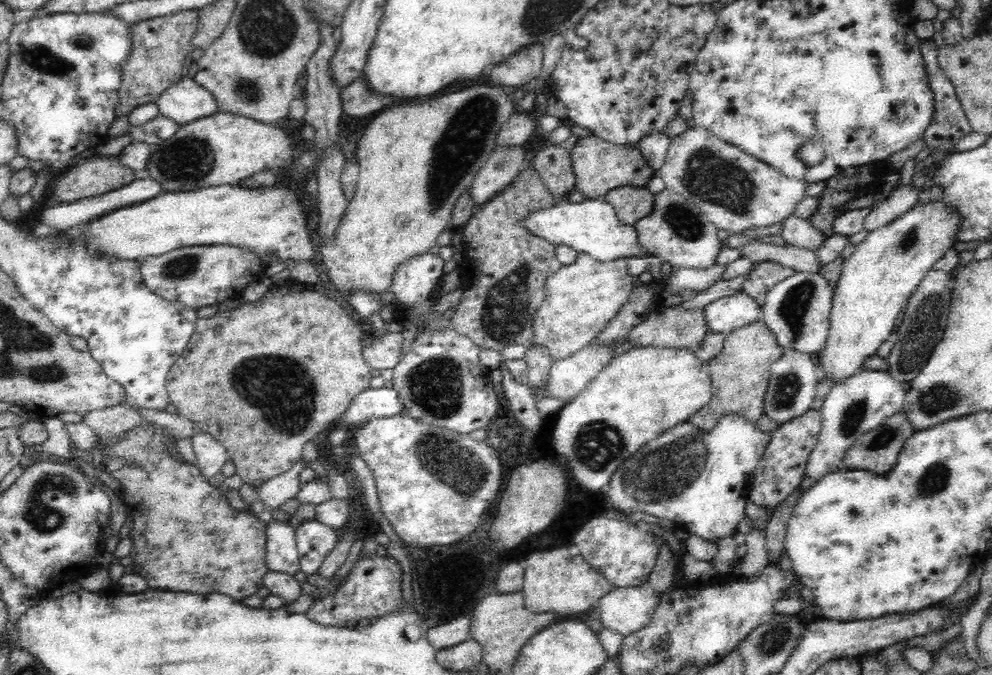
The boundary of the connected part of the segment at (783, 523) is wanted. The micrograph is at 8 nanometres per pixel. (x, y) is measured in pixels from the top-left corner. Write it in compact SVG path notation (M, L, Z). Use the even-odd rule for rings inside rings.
M798 487L785 499L782 499L763 528L764 535L766 535L766 549L768 549L768 564L770 565L778 564L778 560L784 552L788 521L792 516L796 502L802 495L802 490Z

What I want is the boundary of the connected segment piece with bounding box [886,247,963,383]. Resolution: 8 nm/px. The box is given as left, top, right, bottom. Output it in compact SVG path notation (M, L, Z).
M954 247L931 267L922 283L911 293L896 331L898 340L887 359L887 371L898 382L910 382L927 363L934 348L942 340L951 308L952 284L958 270L963 266L961 254Z

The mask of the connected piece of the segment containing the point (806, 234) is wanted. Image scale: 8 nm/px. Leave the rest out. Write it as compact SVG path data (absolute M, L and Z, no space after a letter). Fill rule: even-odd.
M794 213L782 221L782 230L780 230L778 236L786 242L786 245L793 245L814 252L826 240L826 237L816 230L814 226L810 225L808 220L797 218Z

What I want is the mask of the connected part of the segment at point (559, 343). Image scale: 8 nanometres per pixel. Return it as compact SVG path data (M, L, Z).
M580 253L573 264L562 266L546 280L545 299L534 317L534 346L548 348L553 361L564 360L576 354L598 338L601 330L628 302L636 281L628 273L625 258L598 262L588 254Z

